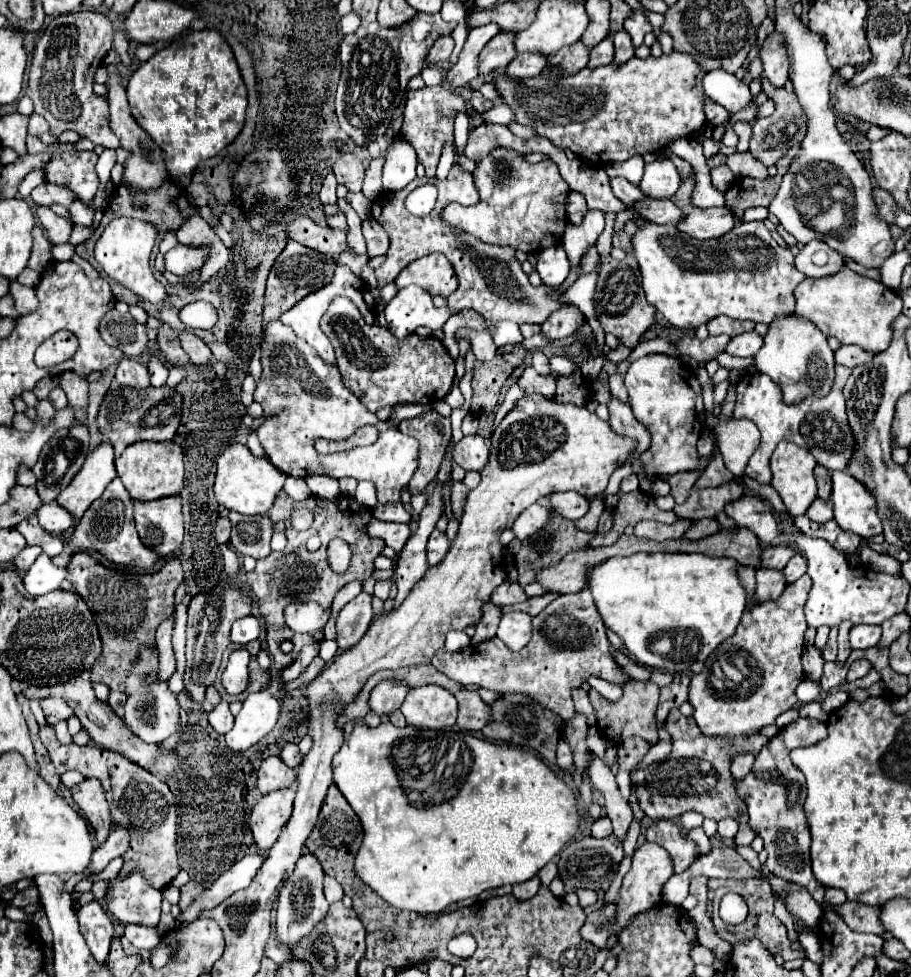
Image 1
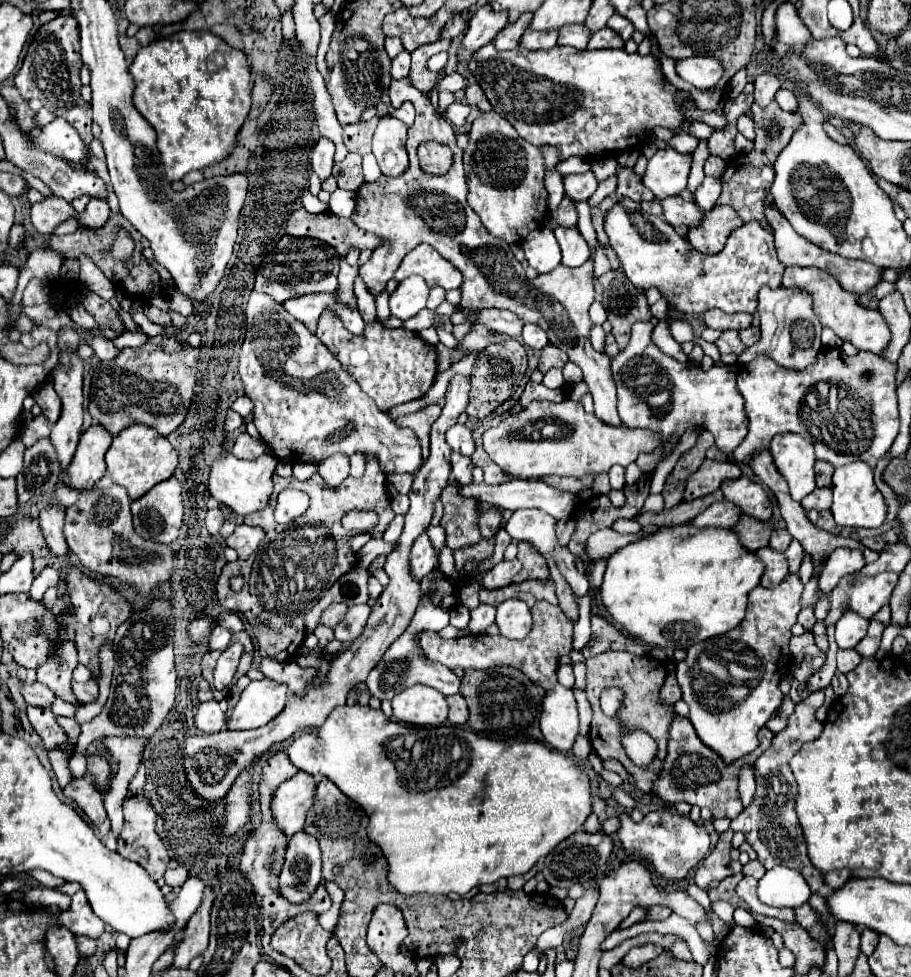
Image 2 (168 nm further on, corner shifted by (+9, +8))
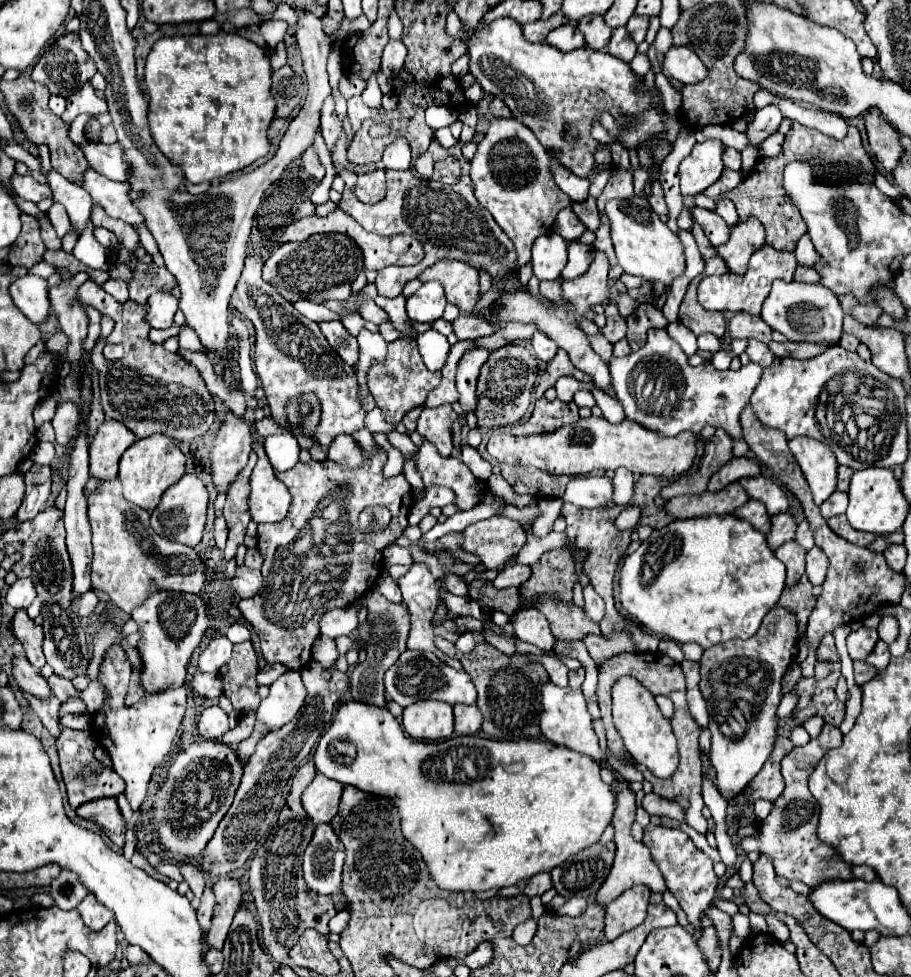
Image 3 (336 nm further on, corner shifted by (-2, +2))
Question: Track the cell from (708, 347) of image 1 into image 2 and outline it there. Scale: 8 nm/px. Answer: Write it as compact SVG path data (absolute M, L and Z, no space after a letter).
M724 332L718 342L714 342L714 346L720 350L720 354L728 354L728 352L734 352L734 354L740 354L744 348L742 344L738 342L738 332Z

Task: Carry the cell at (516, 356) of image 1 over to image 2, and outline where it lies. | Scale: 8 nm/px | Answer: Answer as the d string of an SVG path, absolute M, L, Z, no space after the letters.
M506 338L502 344L492 344L484 352L480 352L478 360L476 360L476 368L480 372L470 376L472 390L470 390L470 402L466 408L468 416L484 418L484 416L492 414L504 400L508 400L514 394L514 388L518 386L520 378L524 376L526 366L528 366L526 350L520 344L520 340L514 340L514 338Z

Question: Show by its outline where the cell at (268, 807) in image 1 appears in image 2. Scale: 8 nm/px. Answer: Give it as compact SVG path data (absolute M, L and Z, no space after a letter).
M298 772L296 776L288 778L274 790L270 802L272 822L288 838L302 830L306 810L314 804L314 788L316 780L306 772Z

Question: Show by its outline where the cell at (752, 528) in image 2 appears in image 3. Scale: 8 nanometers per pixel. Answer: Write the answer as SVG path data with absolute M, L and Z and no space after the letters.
M789 512L773 516L771 522L773 522L773 526L771 526L771 532L767 534L767 542L769 542L771 550L777 550L781 544L785 544L785 542L795 538L797 522Z

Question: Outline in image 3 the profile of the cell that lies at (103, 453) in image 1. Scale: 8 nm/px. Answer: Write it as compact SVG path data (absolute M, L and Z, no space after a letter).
M105 420L89 444L91 476L111 480L117 476L119 458L135 442L135 434L117 420Z

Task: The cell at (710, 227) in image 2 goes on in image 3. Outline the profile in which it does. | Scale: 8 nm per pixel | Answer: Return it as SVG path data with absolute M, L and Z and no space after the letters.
M747 220L747 222L739 222L727 244L723 244L721 248L717 248L717 252L725 258L729 270L733 274L745 274L747 272L747 264L753 252L757 252L761 246L765 244L765 230L759 224L759 220Z

